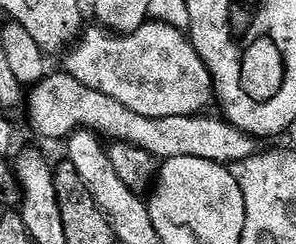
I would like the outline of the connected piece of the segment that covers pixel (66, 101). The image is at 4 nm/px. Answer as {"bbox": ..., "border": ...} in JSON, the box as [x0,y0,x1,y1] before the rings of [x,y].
{"bbox":[26,74,257,165],"border":[[[46,74],[26,95],[28,119],[44,139],[64,141],[76,131],[93,131],[105,140],[146,149],[158,161],[174,157],[198,157],[202,161],[231,165],[257,154],[256,136],[247,135],[223,117],[211,119],[208,113],[186,117],[142,117],[142,113],[134,113],[134,109],[118,105],[114,97],[106,97],[106,93],[98,93],[98,89],[82,85],[82,81],[73,75],[59,74]]]}

